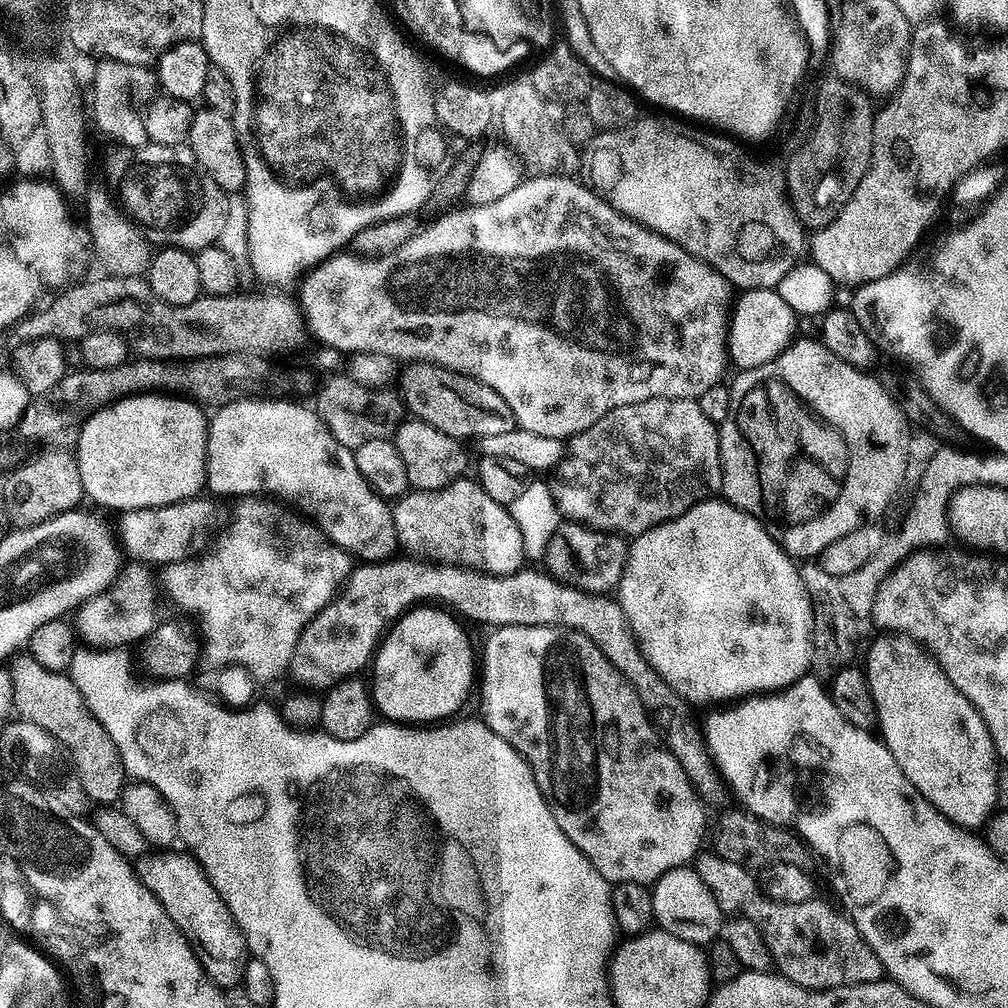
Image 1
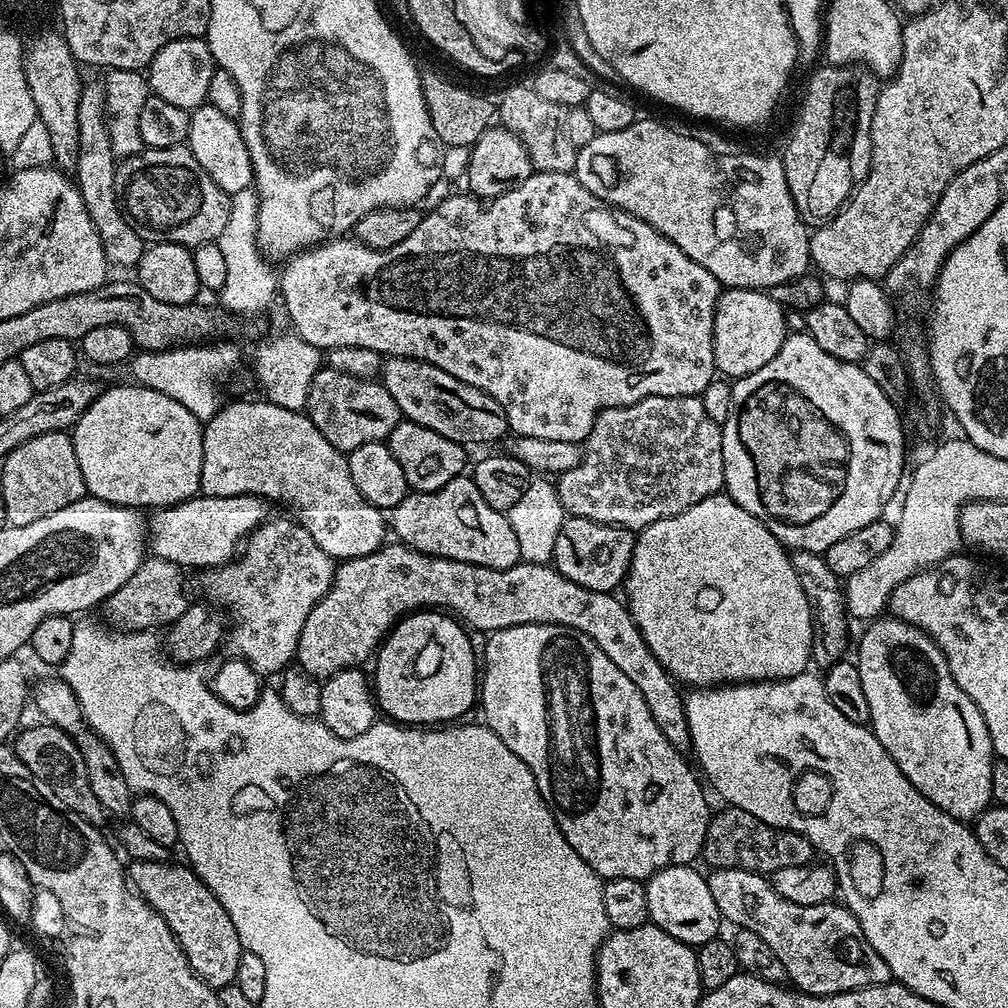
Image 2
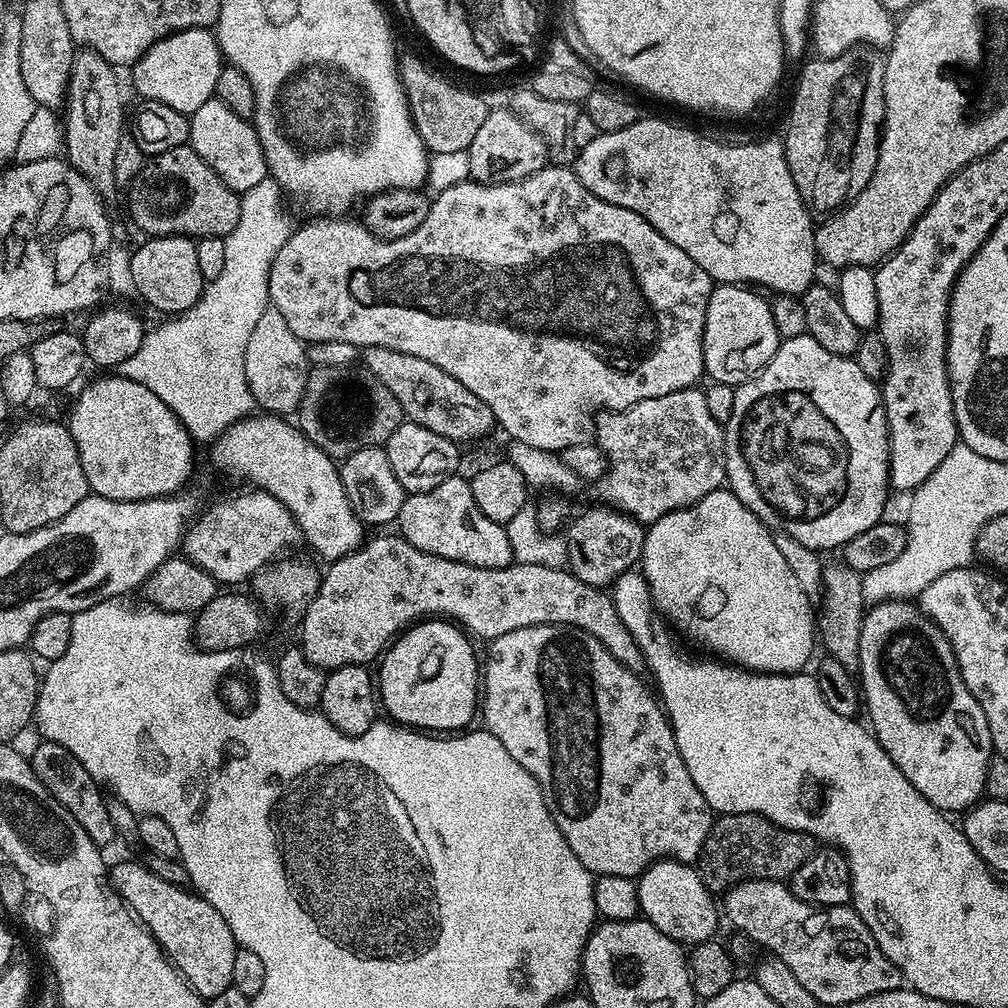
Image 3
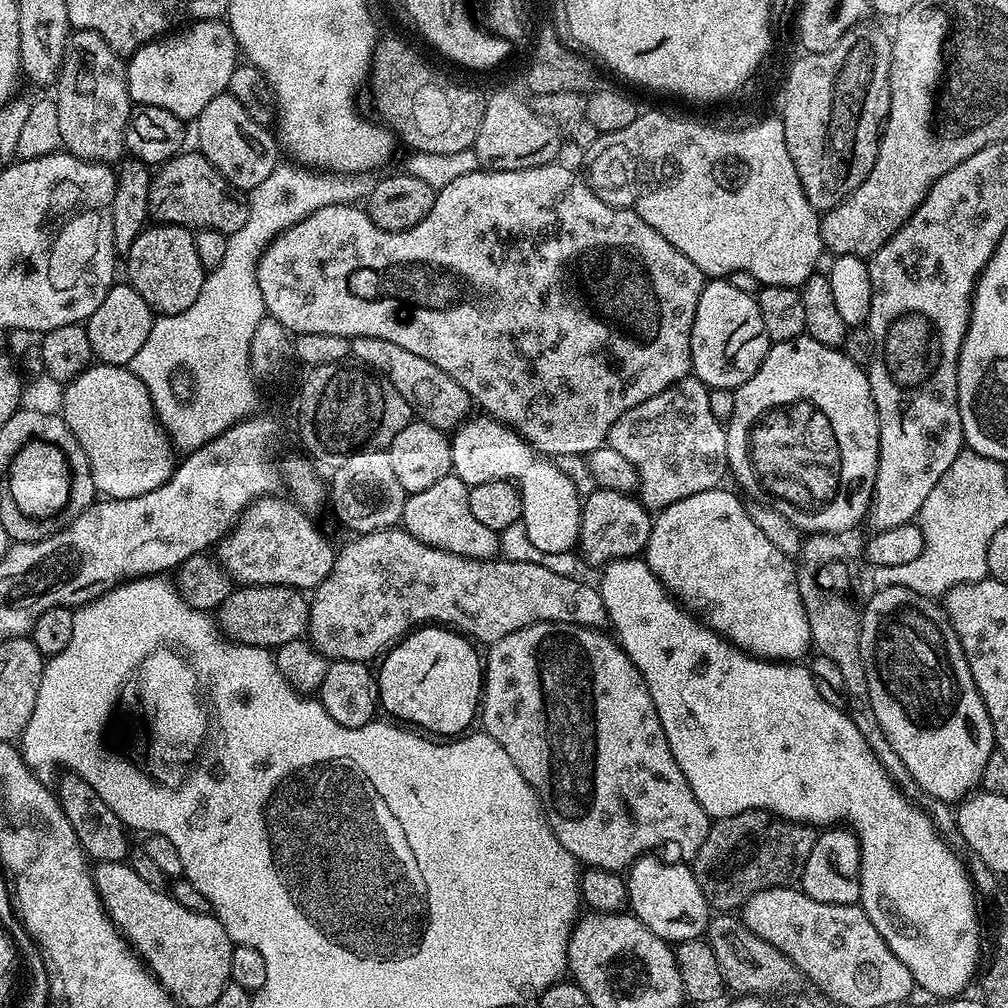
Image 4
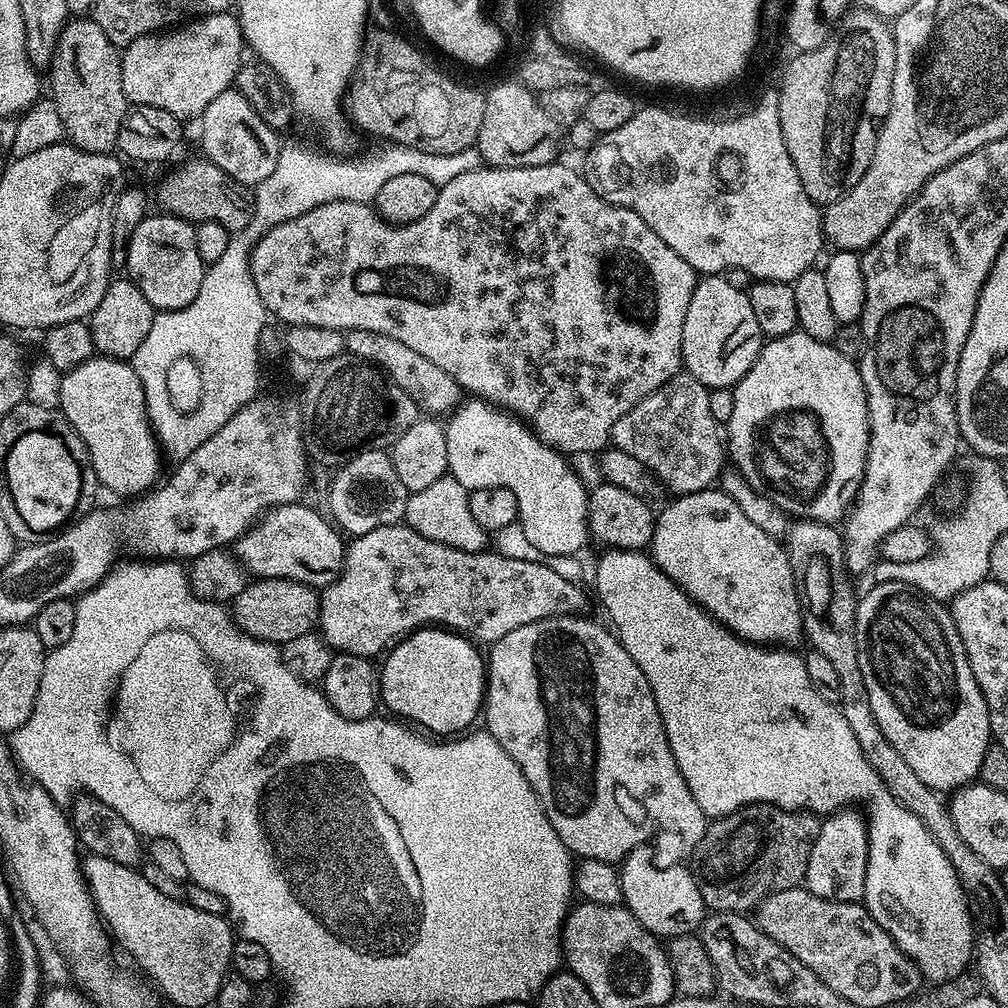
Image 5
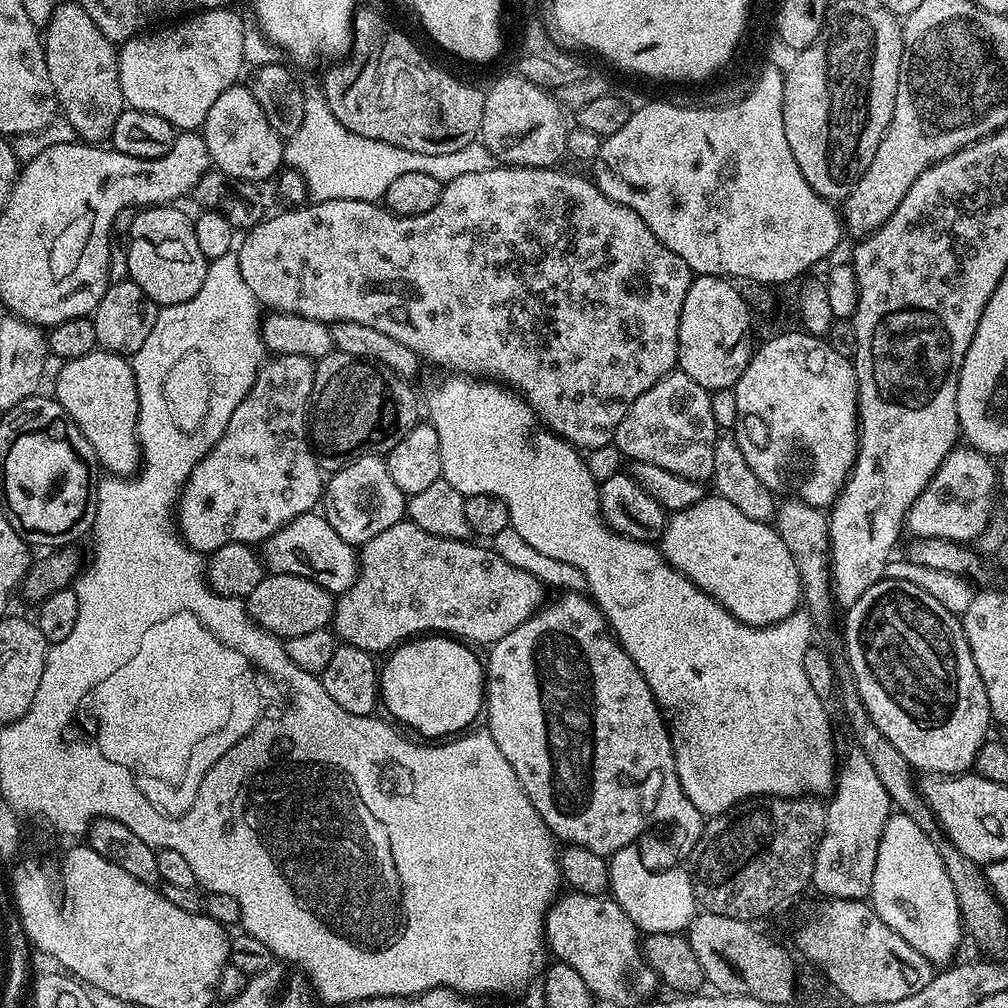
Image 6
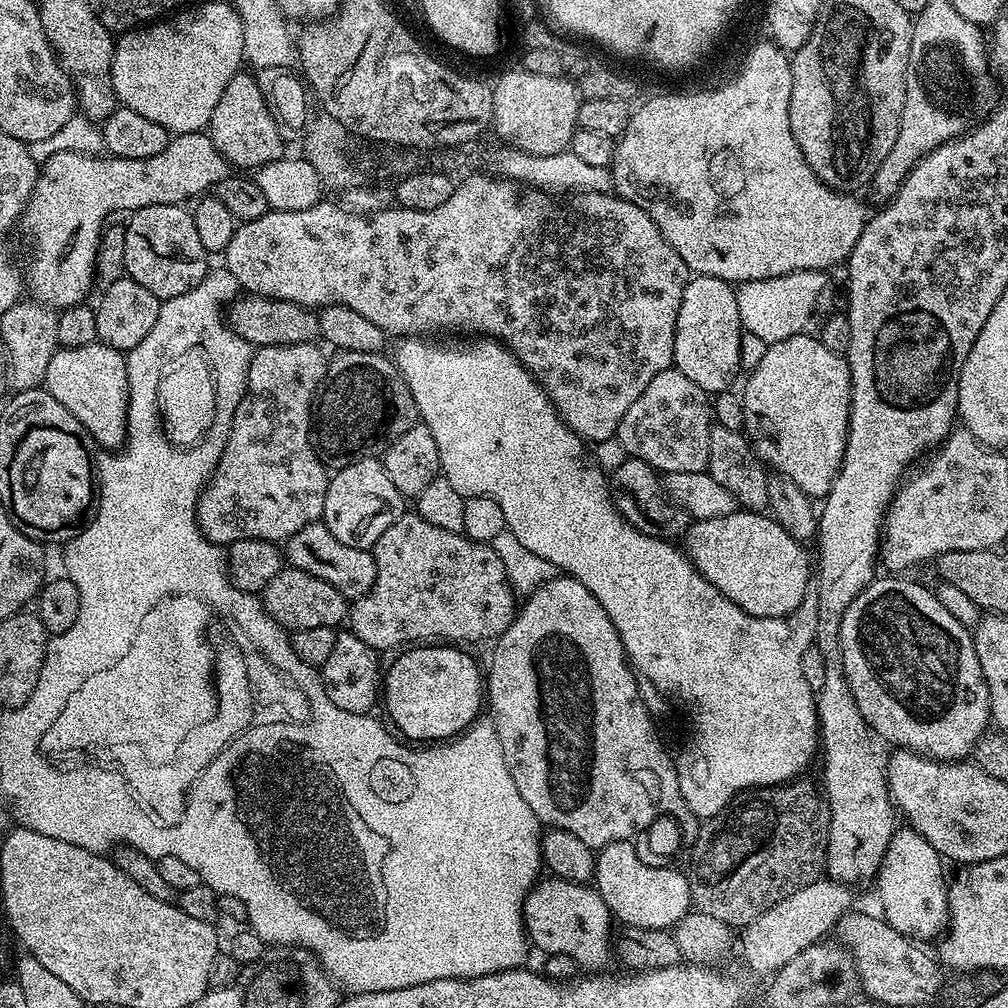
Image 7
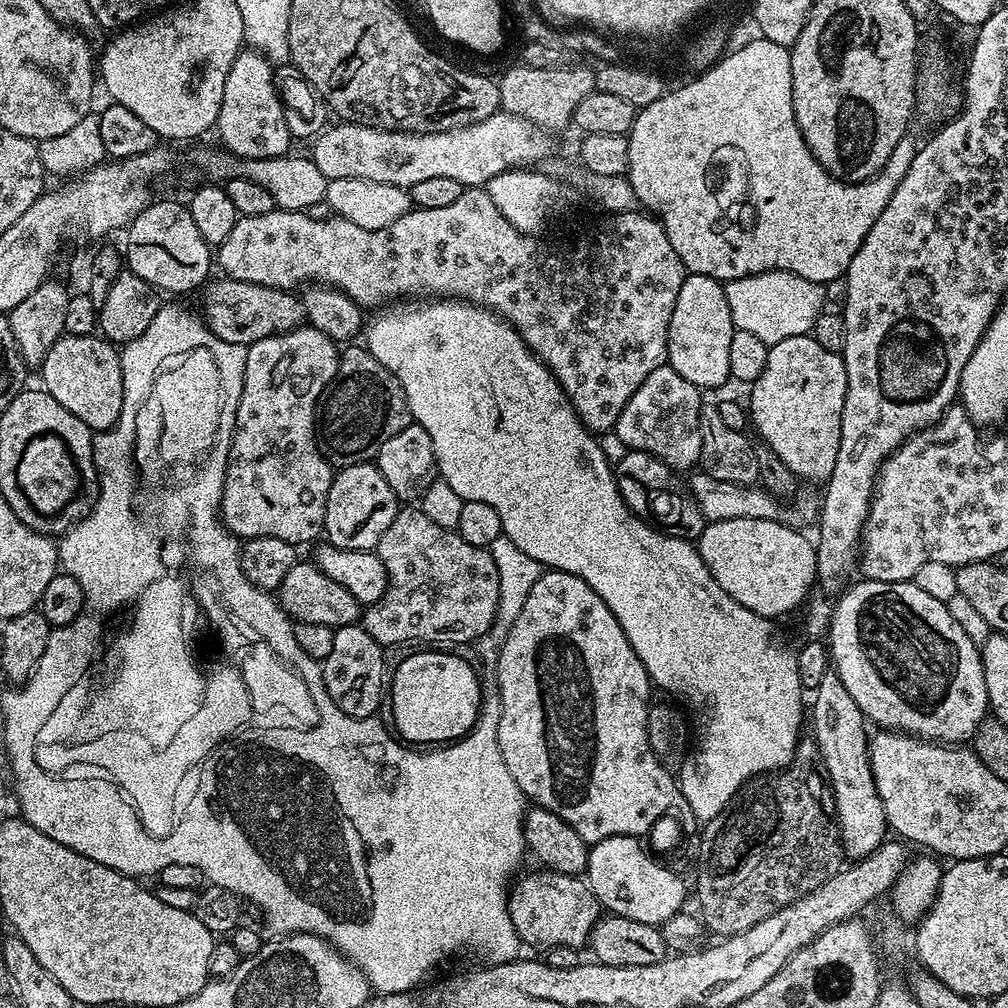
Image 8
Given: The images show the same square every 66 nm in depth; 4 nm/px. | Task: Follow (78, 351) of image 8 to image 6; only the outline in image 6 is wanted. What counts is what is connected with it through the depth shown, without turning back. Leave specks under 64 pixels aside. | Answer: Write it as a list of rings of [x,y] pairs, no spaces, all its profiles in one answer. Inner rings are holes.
[[[97,350],[82,358],[65,360],[59,367],[54,399],[63,406],[78,430],[82,430],[86,442],[94,446],[101,469],[113,476],[133,475],[139,469],[142,457],[138,435],[138,386],[131,363],[113,352]]]

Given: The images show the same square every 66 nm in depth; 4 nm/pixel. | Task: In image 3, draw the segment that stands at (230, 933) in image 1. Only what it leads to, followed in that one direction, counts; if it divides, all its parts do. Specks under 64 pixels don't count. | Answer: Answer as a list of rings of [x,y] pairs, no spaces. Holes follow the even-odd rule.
[[[139,859],[113,863],[110,879],[112,888],[133,916],[159,942],[165,956],[171,959],[199,996],[209,1001],[222,994],[222,990],[232,987],[234,954],[238,945],[234,934],[230,934],[230,926],[226,926],[226,918],[222,918],[210,902],[196,895],[195,891],[171,884],[166,878],[154,874]]]

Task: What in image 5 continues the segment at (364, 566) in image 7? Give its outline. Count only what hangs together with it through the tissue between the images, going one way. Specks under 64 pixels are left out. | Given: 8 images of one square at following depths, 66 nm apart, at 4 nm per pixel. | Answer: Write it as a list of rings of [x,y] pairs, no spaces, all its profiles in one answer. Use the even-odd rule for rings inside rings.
[[[304,503],[280,504],[277,508],[267,509],[247,532],[235,540],[234,555],[253,577],[293,580],[311,584],[317,590],[336,581],[344,567],[345,537],[333,527],[323,511],[315,512]]]

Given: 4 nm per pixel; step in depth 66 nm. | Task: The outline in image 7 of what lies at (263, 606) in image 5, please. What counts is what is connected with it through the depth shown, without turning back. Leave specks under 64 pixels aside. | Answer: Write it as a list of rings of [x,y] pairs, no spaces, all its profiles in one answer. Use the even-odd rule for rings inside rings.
[[[291,566],[281,568],[264,588],[262,593],[264,609],[281,624],[289,633],[298,630],[311,630],[314,626],[330,626],[339,629],[347,621],[349,601],[330,582],[322,582],[322,578],[314,578],[314,574],[306,574]]]

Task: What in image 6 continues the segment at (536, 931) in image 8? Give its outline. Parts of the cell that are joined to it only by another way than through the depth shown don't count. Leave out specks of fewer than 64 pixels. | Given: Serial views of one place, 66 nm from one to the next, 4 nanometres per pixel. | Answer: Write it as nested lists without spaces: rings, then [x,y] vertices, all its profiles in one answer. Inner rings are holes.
[[[571,890],[565,891],[548,909],[544,922],[544,935],[547,947],[557,961],[574,966],[582,982],[592,991],[597,1001],[609,1000],[612,1004],[640,1004],[658,985],[656,971],[648,964],[641,948],[641,933],[630,922],[626,910],[618,906],[611,895],[591,896]]]

